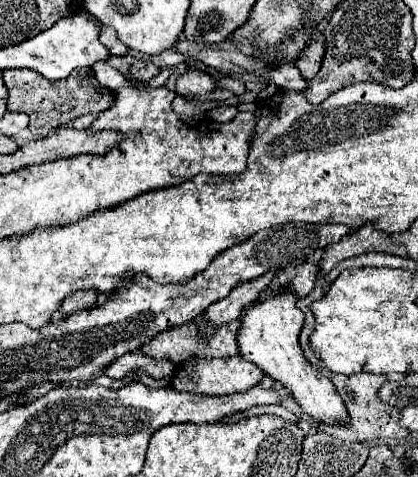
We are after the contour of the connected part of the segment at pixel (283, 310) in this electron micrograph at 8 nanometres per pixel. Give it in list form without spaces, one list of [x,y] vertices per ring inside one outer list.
[[[280,288],[270,292],[270,296],[262,302],[248,306],[240,318],[238,328],[238,346],[240,356],[248,362],[262,368],[262,372],[274,380],[278,380],[286,394],[296,400],[304,414],[322,422],[322,424],[346,424],[346,406],[338,398],[334,384],[324,378],[314,366],[306,362],[302,350],[298,346],[298,334],[304,322],[304,314],[296,308],[296,294],[294,290]]]

